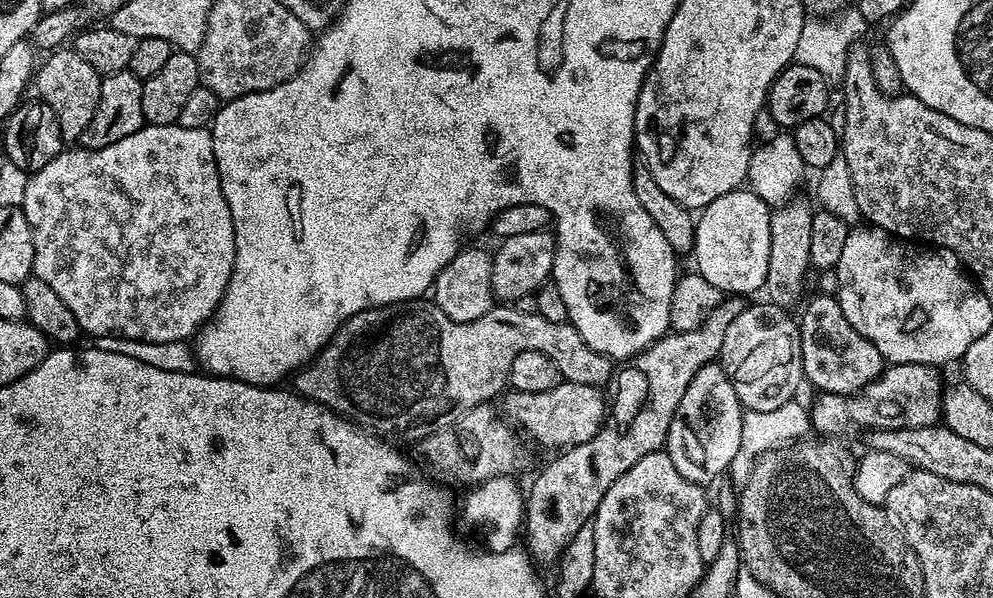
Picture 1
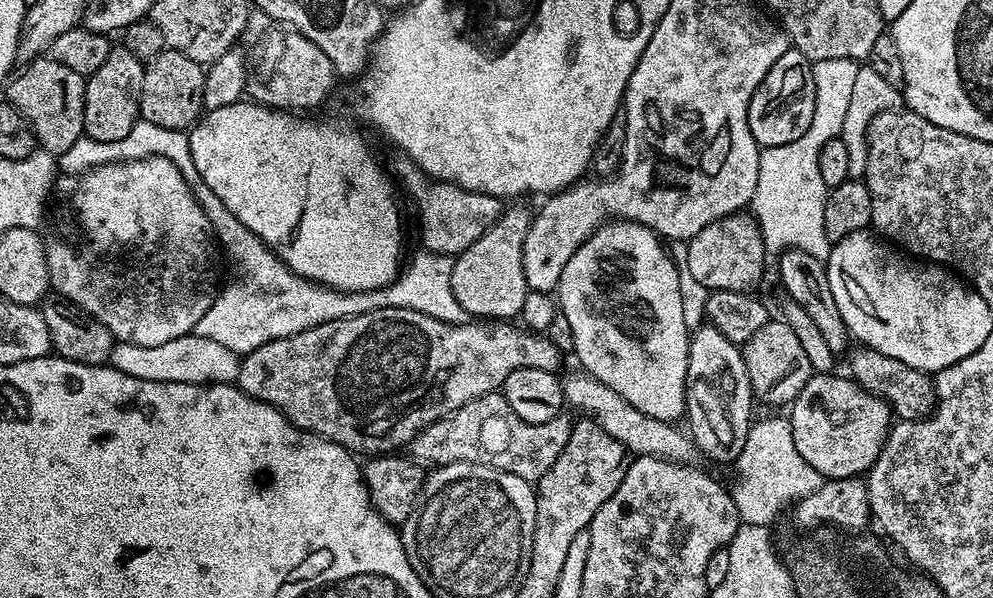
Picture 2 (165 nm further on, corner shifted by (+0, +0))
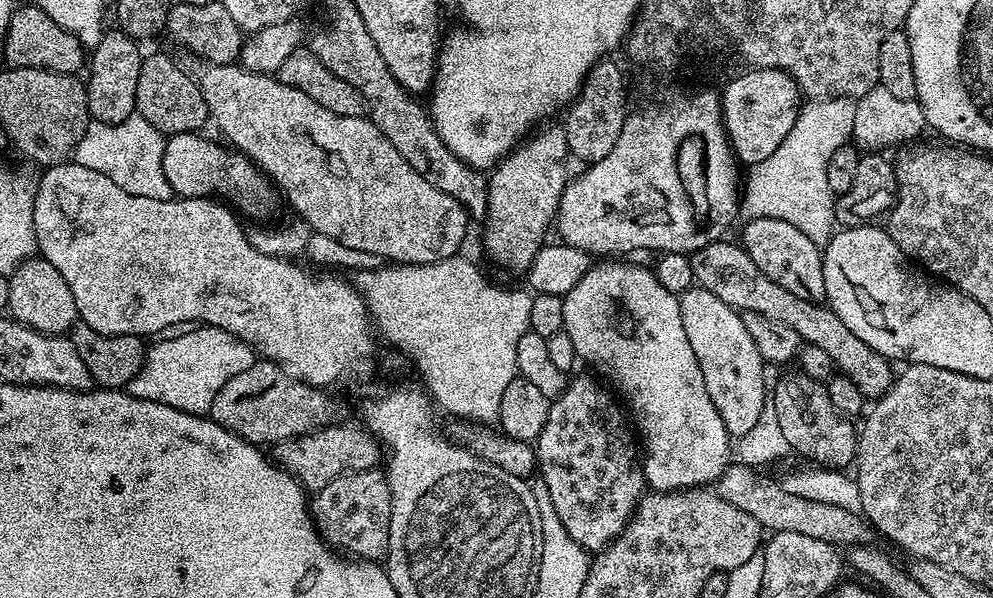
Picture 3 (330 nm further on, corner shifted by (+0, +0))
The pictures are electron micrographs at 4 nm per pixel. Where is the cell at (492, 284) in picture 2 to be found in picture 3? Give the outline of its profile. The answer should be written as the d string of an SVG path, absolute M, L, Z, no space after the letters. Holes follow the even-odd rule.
M551 124L545 132L537 131L513 148L487 177L488 210L482 220L484 248L489 258L508 272L527 273L546 243L544 231L553 227L560 208L566 183L564 159L569 159L570 153L563 127Z

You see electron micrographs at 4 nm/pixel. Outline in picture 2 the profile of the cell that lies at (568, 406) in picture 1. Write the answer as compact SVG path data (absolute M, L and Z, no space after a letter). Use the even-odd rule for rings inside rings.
M499 391L488 392L416 433L410 443L410 456L424 466L453 464L463 460L471 464L485 464L535 482L546 474L546 470L550 470L550 466L554 466L554 458L562 454L570 438L573 421L567 420L566 416L561 414L541 424L522 422L522 418L512 413L503 394Z

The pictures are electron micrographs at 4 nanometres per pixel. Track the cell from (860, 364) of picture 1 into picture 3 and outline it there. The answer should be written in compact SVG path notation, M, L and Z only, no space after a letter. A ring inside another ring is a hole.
M758 218L747 221L743 225L744 253L770 278L770 282L778 282L785 290L790 290L797 298L806 298L806 302L821 303L826 297L826 278L824 277L824 258L821 245L810 242L798 226L790 226L790 222L782 222L778 218Z

